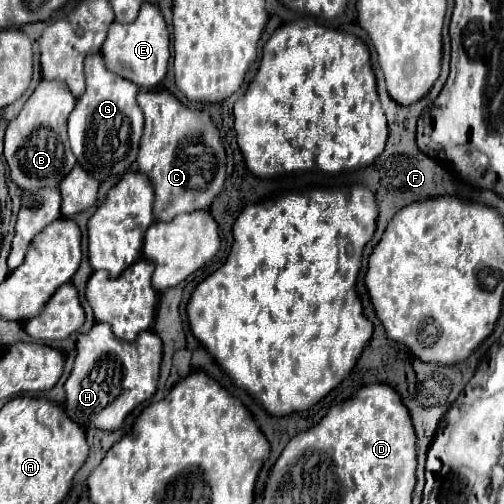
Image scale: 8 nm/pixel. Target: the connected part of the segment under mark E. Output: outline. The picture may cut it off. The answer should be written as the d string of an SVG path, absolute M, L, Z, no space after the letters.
M145 1L141 5L139 17L129 23L111 23L109 31L107 31L107 39L103 43L103 57L105 57L105 65L107 69L111 69L113 73L119 73L121 77L131 79L135 85L143 87L143 89L153 89L157 87L165 73L167 73L167 63L169 63L169 31L167 31L167 23L163 19L161 9L151 3Z

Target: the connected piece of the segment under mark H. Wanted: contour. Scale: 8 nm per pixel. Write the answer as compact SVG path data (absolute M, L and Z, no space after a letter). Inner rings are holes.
M95 323L87 333L81 333L77 337L77 357L73 363L73 371L69 379L65 381L67 415L81 427L95 427L95 429L105 429L105 431L119 429L125 417L139 403L143 403L155 393L161 357L163 357L163 345L161 345L161 339L153 331L143 331L133 343L127 343L127 341L119 341L107 323Z

